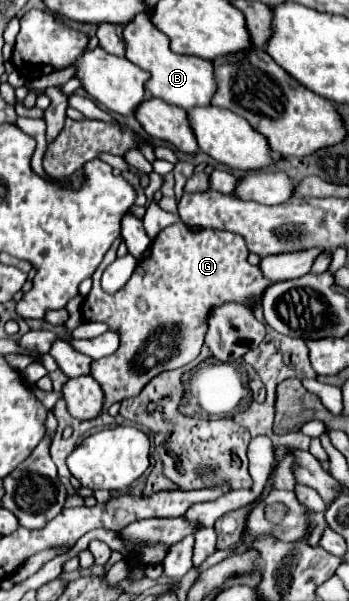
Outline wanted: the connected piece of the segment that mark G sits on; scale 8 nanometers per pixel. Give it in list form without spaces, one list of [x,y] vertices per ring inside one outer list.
[[[177,222],[173,226],[163,228],[157,234],[157,238],[153,240],[153,254],[147,260],[141,260],[137,264],[129,282],[117,294],[105,294],[99,286],[99,280],[106,267],[117,258],[119,242],[121,242],[121,238],[117,238],[113,242],[113,246],[105,254],[101,266],[95,270],[93,288],[83,300],[83,316],[93,316],[91,320],[105,322],[109,326],[109,330],[115,330],[121,336],[121,346],[115,354],[103,360],[94,360],[91,364],[90,375],[95,380],[99,380],[99,386],[103,388],[103,394],[105,394],[105,402],[103,402],[105,412],[113,402],[121,402],[123,398],[137,396],[143,390],[143,386],[151,378],[161,374],[163,370],[175,370],[175,368],[181,368],[181,366],[189,364],[191,360],[195,360],[203,346],[205,318],[207,318],[209,310],[213,310],[215,306],[219,306],[227,300],[245,304],[245,300],[249,296],[257,298],[257,302],[259,302],[263,290],[271,284],[267,278],[263,278],[263,274],[257,266],[251,266],[247,262],[249,250],[241,236],[237,236],[233,232],[223,232],[223,230],[201,230],[195,234],[183,222]]]

